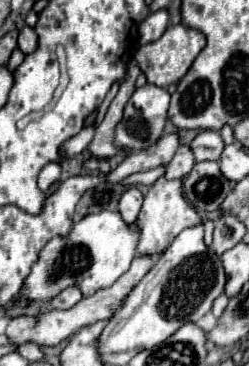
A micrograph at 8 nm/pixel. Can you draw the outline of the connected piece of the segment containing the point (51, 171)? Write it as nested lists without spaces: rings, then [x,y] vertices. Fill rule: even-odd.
[[[48,163],[42,171],[40,171],[40,175],[38,175],[38,187],[42,189],[42,191],[48,191],[48,187],[54,183],[54,181],[58,181],[60,179],[60,165],[58,163]]]

